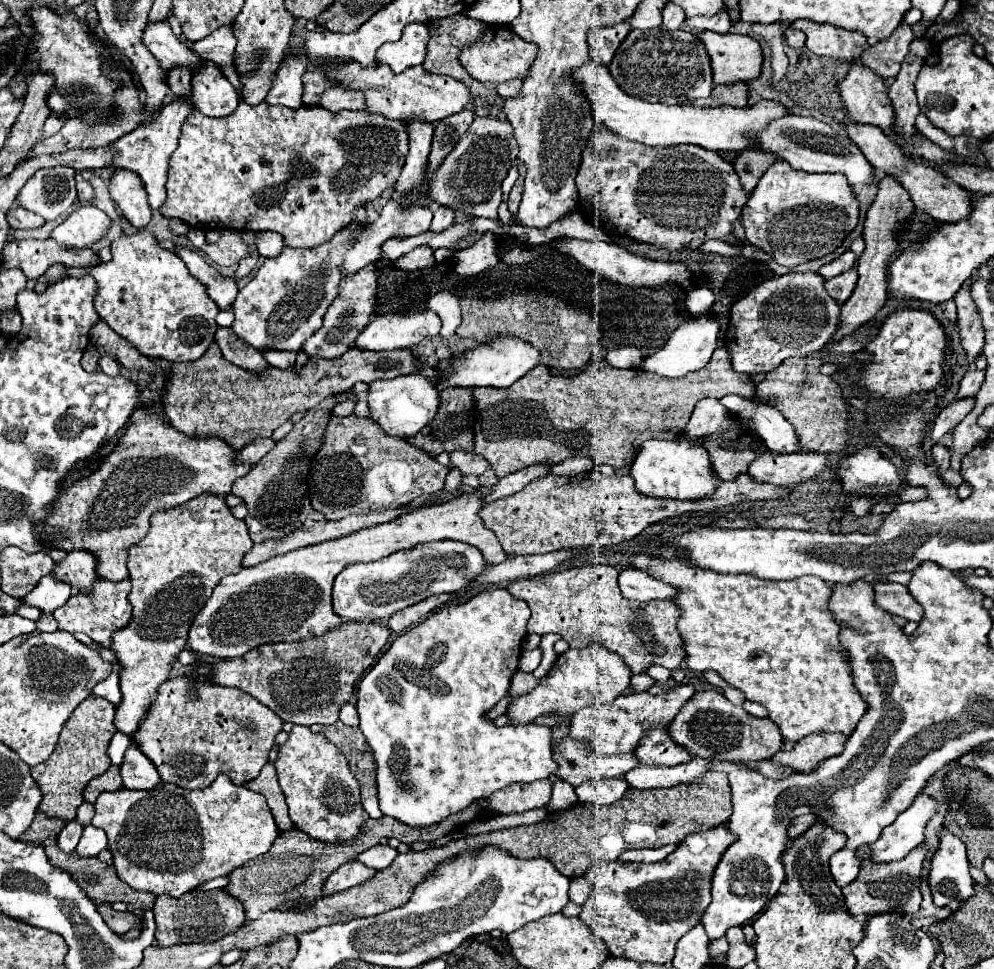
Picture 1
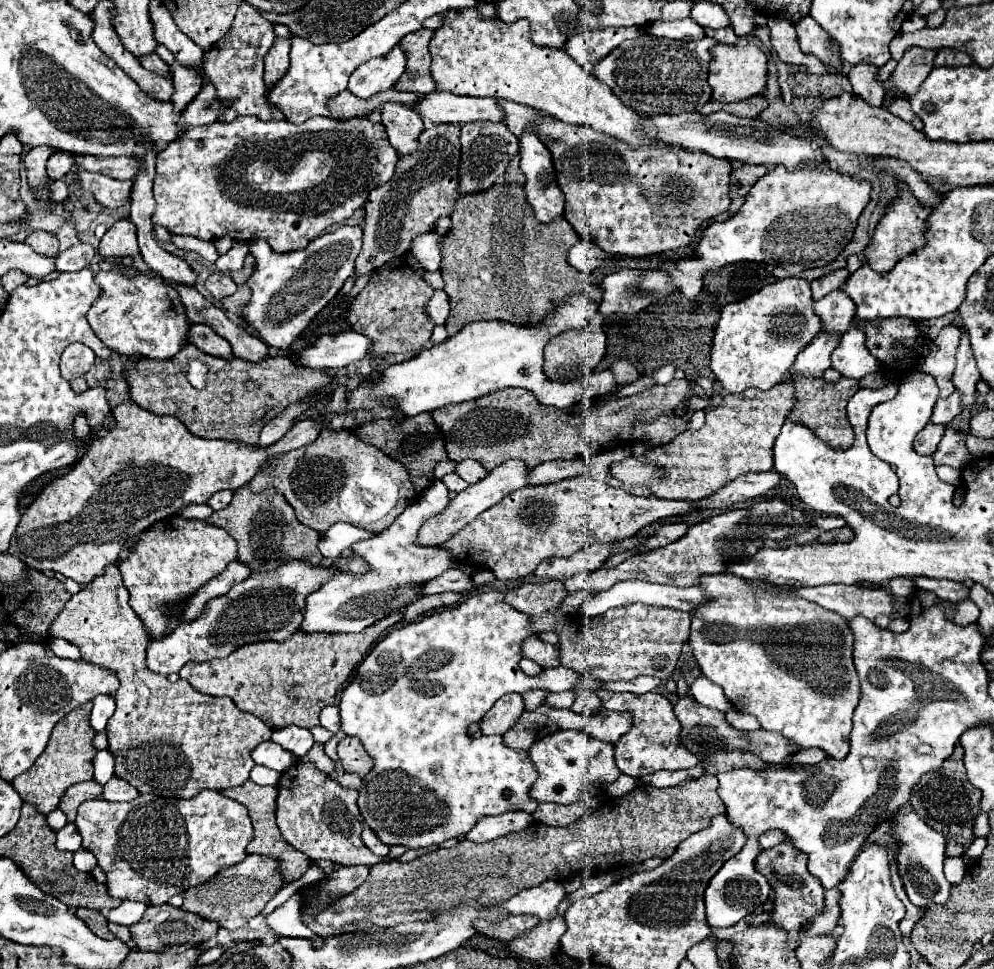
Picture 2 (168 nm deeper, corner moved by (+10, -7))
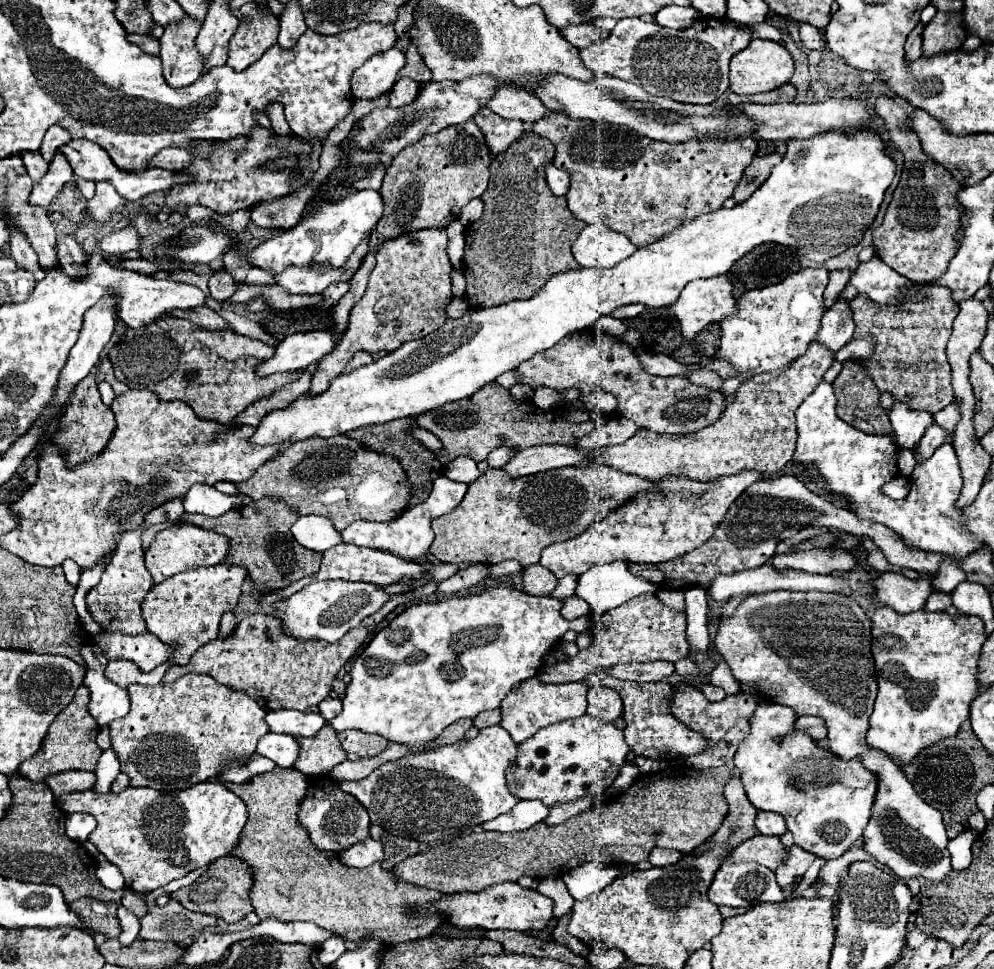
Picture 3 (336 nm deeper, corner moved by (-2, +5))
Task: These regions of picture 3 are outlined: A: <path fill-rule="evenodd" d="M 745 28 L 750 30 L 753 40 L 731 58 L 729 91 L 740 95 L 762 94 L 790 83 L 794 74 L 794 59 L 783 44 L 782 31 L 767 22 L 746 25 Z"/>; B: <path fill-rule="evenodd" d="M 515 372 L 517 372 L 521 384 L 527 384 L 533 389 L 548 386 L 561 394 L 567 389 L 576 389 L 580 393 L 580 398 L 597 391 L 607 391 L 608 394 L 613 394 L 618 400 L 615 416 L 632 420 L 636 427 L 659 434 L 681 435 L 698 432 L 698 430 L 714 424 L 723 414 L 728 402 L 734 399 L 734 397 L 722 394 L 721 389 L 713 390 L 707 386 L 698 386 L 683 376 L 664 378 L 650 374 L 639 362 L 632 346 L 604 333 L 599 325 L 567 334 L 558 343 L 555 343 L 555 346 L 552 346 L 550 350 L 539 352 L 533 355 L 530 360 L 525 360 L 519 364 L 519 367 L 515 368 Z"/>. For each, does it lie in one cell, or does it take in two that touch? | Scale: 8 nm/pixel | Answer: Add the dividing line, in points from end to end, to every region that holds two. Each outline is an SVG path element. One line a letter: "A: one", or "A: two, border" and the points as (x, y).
A: two, border (753, 39), (768, 38), (782, 43)
B: one

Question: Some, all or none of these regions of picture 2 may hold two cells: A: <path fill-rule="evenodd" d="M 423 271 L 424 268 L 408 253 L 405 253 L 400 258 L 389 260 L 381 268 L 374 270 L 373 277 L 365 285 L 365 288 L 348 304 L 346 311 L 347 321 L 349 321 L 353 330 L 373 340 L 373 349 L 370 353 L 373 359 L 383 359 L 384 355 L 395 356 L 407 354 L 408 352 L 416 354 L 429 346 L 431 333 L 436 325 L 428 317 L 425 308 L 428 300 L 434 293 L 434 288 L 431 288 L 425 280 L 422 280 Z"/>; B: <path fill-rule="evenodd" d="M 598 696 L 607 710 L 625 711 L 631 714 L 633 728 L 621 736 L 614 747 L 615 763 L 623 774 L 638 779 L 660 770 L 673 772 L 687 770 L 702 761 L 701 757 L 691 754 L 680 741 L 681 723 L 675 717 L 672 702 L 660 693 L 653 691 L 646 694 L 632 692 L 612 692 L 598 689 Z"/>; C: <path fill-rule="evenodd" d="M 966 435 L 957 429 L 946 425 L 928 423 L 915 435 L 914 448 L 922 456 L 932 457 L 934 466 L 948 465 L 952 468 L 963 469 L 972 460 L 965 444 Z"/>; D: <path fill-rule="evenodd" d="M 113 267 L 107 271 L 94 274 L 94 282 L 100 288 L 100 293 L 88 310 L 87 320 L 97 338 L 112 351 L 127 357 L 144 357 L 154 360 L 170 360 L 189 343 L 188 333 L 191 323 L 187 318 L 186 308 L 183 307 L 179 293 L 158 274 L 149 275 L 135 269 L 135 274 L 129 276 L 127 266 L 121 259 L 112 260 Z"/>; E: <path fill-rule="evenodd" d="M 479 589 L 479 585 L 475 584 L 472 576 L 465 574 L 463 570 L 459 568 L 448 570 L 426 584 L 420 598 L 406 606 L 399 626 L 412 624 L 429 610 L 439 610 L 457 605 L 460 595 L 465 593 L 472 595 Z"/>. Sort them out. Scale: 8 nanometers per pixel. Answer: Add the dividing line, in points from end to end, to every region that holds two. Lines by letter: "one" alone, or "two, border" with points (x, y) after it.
A: one
B: one
C: two, border (946, 427), (931, 454), (932, 456)
D: one
E: two, border (421, 594), (454, 591), (459, 595)

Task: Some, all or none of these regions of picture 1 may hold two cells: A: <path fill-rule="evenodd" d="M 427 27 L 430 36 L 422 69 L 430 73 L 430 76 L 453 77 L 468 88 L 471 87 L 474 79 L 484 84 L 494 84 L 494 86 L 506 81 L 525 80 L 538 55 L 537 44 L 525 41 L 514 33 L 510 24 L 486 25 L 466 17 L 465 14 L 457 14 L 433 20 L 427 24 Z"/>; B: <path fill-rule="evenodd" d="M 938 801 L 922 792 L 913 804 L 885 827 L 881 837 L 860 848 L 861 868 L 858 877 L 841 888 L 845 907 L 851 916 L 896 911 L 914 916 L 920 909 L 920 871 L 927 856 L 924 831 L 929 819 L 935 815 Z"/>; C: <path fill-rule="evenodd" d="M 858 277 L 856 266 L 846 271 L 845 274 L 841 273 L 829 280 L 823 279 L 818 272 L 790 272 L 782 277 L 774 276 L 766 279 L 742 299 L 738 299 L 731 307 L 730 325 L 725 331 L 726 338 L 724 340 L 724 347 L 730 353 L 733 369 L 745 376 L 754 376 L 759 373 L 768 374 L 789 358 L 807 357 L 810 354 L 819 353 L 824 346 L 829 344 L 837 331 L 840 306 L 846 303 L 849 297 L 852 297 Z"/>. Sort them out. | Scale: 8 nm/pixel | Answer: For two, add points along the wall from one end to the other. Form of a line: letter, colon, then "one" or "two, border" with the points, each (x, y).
A: two, border (486, 25), (479, 36), (457, 53), (458, 62), (461, 67), (473, 79)
B: two, border (869, 844), (868, 858), (880, 863), (898, 860), (921, 844)
C: two, border (825, 280), (823, 283), (824, 290), (840, 305)

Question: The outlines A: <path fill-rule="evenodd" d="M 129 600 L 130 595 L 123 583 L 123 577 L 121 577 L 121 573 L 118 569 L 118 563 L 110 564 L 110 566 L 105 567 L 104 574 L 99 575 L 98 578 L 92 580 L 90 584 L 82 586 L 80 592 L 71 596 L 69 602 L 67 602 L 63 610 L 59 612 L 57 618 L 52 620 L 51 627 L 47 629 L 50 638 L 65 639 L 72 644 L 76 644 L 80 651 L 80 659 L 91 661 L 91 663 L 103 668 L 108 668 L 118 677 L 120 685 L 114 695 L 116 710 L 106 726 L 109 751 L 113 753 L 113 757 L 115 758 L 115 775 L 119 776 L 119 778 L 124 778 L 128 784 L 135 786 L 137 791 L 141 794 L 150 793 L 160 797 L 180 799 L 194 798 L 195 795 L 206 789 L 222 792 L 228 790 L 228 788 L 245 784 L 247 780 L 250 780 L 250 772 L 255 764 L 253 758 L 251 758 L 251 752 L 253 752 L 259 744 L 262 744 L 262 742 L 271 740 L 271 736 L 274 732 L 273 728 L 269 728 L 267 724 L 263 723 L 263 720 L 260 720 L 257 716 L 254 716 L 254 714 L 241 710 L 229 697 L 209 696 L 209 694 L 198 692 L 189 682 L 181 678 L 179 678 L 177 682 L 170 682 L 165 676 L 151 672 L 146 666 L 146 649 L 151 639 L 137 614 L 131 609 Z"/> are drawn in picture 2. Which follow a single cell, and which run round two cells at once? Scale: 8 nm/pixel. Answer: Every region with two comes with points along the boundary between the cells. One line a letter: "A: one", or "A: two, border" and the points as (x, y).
A: one

